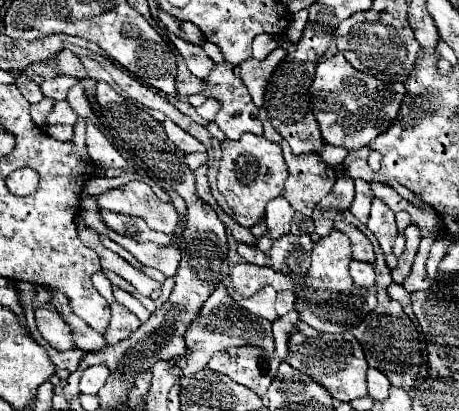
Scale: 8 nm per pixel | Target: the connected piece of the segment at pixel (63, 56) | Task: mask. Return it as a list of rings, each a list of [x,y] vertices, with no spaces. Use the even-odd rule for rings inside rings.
[[[66,49],[57,53],[57,55],[51,59],[41,61],[41,63],[45,63],[45,65],[58,65],[61,75],[73,75],[73,77],[77,77],[77,79],[87,77],[87,73],[85,73],[85,69],[83,69],[79,58]]]

